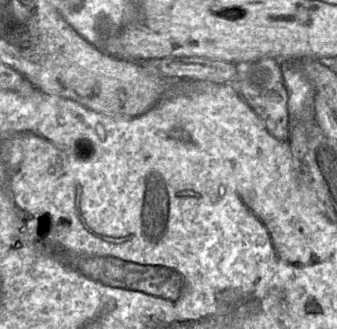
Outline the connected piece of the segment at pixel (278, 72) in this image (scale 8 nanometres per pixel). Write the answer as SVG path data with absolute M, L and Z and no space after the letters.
M261 58L235 65L237 71L235 87L241 97L261 118L267 131L274 138L280 141L289 141L288 93L284 84L281 61L273 58Z

